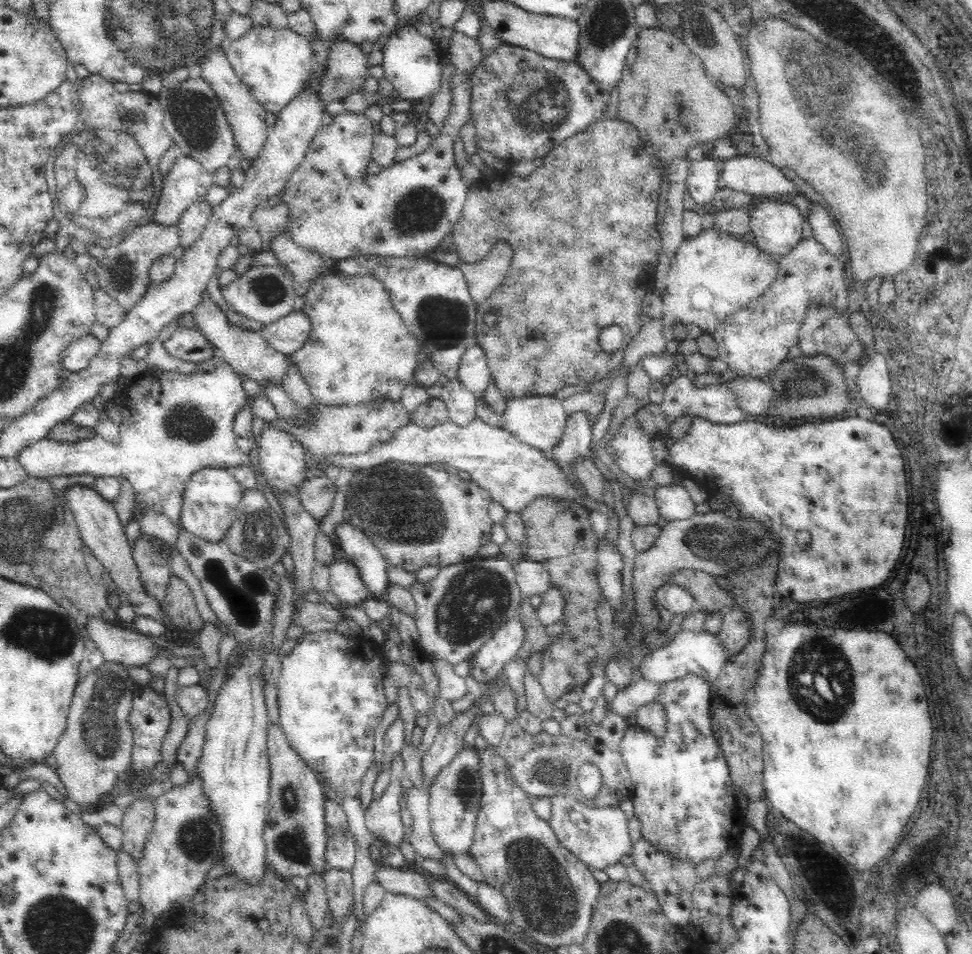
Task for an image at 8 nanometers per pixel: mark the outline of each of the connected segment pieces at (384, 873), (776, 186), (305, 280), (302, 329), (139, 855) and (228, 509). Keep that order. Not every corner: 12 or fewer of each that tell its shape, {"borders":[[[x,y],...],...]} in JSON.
{"borders":[[[377,866],[372,880],[387,892],[423,901],[432,895],[424,873]],[[752,154],[724,159],[723,186],[767,198],[792,181]],[[282,234],[271,249],[294,278],[295,296],[302,296],[322,266]],[[301,311],[267,322],[261,331],[287,355],[307,339]],[[136,800],[124,809],[122,848],[144,858],[155,820],[154,803]],[[226,470],[197,472],[184,488],[178,526],[223,541],[243,492]]]}

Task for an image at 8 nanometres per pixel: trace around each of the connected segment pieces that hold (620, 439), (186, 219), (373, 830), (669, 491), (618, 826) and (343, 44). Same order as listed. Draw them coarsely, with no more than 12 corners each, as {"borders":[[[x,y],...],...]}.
{"borders":[[[627,417],[607,452],[635,481],[655,467],[648,436]],[[204,195],[184,209],[175,224],[179,246],[200,236],[214,203]],[[402,755],[389,770],[386,790],[364,811],[375,843],[398,847],[405,831],[400,818]],[[656,484],[659,516],[682,520],[696,513],[681,484]],[[551,797],[549,823],[590,871],[631,846],[620,808]],[[336,36],[320,104],[359,91],[369,75],[360,45]]]}

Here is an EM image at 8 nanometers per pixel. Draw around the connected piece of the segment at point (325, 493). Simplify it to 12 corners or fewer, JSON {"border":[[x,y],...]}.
{"border":[[326,476],[306,478],[295,496],[321,521],[336,489]]}

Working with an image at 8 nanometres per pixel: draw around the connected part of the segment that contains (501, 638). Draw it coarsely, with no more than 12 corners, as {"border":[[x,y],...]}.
{"border":[[517,619],[497,628],[467,658],[467,676],[498,676],[521,640]]}

